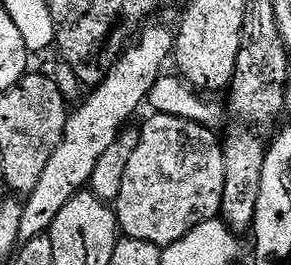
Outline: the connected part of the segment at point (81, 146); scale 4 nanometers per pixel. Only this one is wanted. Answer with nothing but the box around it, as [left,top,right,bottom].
[21,24,177,243]

